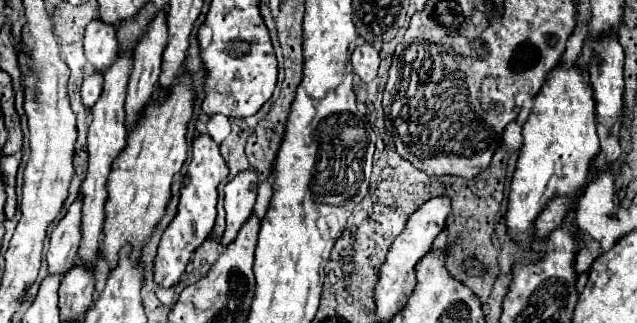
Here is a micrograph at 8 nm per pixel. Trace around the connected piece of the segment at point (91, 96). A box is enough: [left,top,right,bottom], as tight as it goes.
[81,73,103,111]

